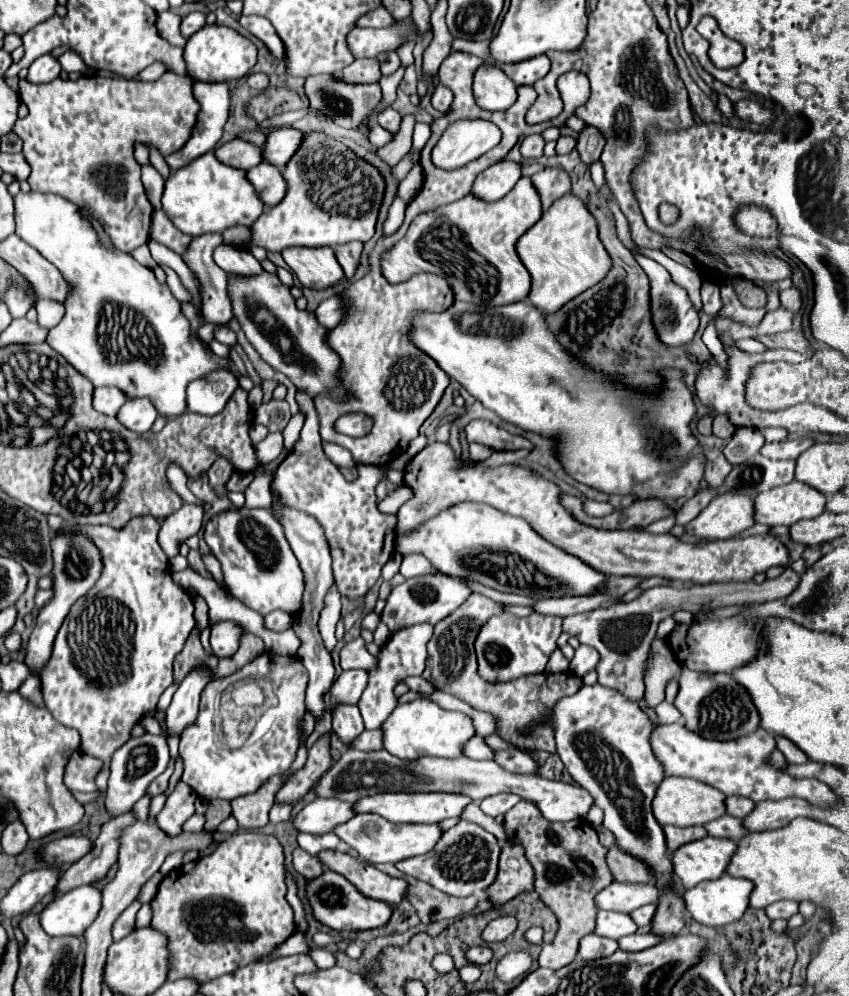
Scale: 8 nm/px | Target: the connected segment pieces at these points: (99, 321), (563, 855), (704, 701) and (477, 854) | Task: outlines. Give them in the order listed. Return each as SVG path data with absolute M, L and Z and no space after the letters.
M18 193L14 197L14 221L16 235L34 247L44 259L48 259L70 285L70 293L64 301L66 313L62 321L48 331L46 341L84 377L88 377L94 387L120 387L128 397L148 397L160 415L176 417L186 411L186 387L190 381L206 375L216 367L228 367L224 357L206 353L202 343L194 337L190 339L190 321L182 315L180 303L170 293L170 289L156 281L154 273L140 265L132 255L118 249L104 247L96 229L80 217L78 207L64 197L46 193Z
M520 801L516 807L512 807L508 813L506 813L506 819L504 819L504 827L506 827L506 835L516 839L524 849L526 849L526 855L536 871L536 893L540 895L540 899L556 913L558 917L558 923L560 923L560 929L556 933L556 939L550 947L542 947L542 953L540 953L540 967L548 967L548 969L562 969L566 965L570 965L578 953L578 941L592 933L594 927L596 927L596 913L598 913L598 907L596 907L596 901L594 897L604 889L608 887L614 877L606 865L606 851L604 847L600 845L598 841L598 835L596 831L592 829L592 825L576 825L576 823L548 823L540 809L532 803L532 801Z
M682 667L678 685L680 689L674 699L674 705L682 713L686 729L698 733L700 737L714 739L714 741L730 741L730 739L744 737L760 727L758 709L752 703L752 697L732 675L696 673L696 671Z
M462 819L452 829L444 831L440 843L436 843L432 853L404 859L404 861L396 863L396 867L402 873L422 879L448 895L468 897L468 895L476 893L476 889L482 887L482 891L484 891L494 883L494 879L498 875L498 857L500 857L498 839L492 833L488 833L486 829L482 829L480 825Z

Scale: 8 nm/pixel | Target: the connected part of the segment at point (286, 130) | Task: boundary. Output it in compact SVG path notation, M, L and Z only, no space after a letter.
M280 127L280 129L272 129L266 145L264 145L264 159L280 169L286 167L286 163L294 157L294 153L298 151L300 143L304 139L304 133L294 129L294 127Z

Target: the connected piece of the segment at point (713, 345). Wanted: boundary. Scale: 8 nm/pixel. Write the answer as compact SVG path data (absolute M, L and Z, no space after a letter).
M714 321L706 327L704 335L702 335L702 341L704 345L708 347L709 351L715 357L719 366L723 369L727 367L728 356L724 351L723 345L718 337L716 337L716 329L714 329Z

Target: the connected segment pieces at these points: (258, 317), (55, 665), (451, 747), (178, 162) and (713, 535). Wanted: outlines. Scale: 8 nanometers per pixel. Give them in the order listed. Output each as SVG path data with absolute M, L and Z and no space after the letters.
M262 271L260 275L250 277L228 275L228 297L234 319L266 363L290 377L298 389L308 391L312 397L320 391L332 391L332 397L336 399L344 397L342 387L336 383L336 367L340 359L336 359L336 353L328 351L328 345L324 343L328 329L316 323L314 313L296 309L290 287L282 285L276 273Z
M140 515L140 517L134 517L132 521L128 521L122 529L114 529L114 527L90 527L90 525L64 525L62 527L64 531L82 531L86 533L88 537L92 537L92 541L96 543L96 547L100 547L102 555L104 555L104 577L100 577L98 585L92 587L92 591L88 595L84 595L68 613L66 617L66 623L60 627L56 639L54 639L54 645L52 645L52 655L50 659L46 661L42 673L40 673L40 683L42 683L42 695L44 695L44 705L46 709L52 713L52 717L56 721L60 721L62 725L68 725L72 729L76 729L82 737L82 743L80 743L80 749L88 755L96 755L100 759L104 759L104 771L98 775L96 779L96 785L98 789L106 789L106 781L108 781L108 767L110 767L110 757L112 753L122 747L128 737L130 737L130 729L150 711L156 709L156 703L160 699L160 695L166 691L166 687L170 687L172 683L172 663L174 663L174 657L182 651L192 627L194 627L194 603L192 603L192 597L190 593L186 593L182 587L178 587L172 577L170 577L170 569L168 569L168 557L166 553L162 551L160 543L158 543L158 531L160 531L160 521L152 515Z
M428 697L410 703L400 703L382 723L380 729L382 729L382 747L390 755L400 759L418 759L424 755L460 757L460 743L466 743L470 737L474 737L470 717L456 711L444 711Z
M192 79L192 93L194 93L196 101L200 103L198 121L196 121L196 125L192 129L192 137L188 139L188 143L180 151L176 151L176 153L172 153L172 155L166 157L166 163L168 163L170 171L178 171L184 165L188 165L190 161L194 161L196 157L212 151L216 147L216 143L220 141L222 127L224 127L224 123L228 119L228 111L230 111L230 89L228 89L226 83L208 83L208 81L196 81L196 79Z
M728 491L712 499L712 503L686 525L688 535L706 539L730 539L754 525L754 499Z

